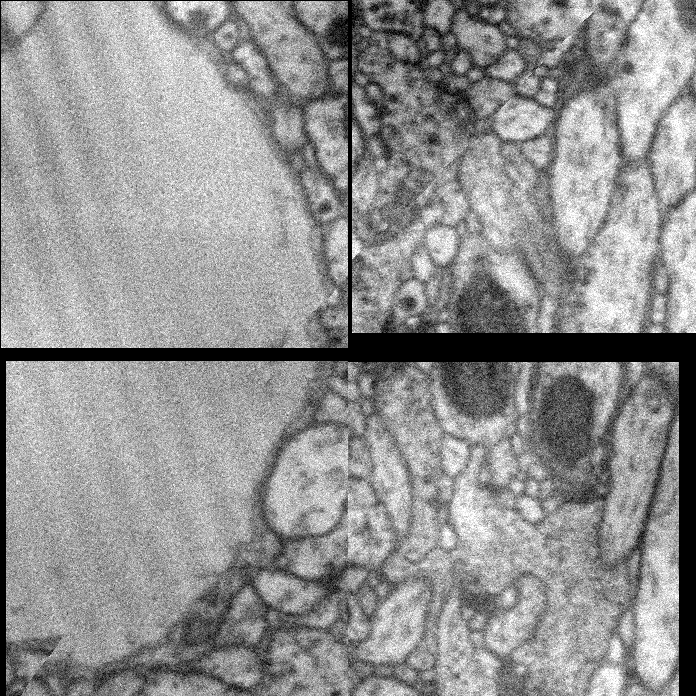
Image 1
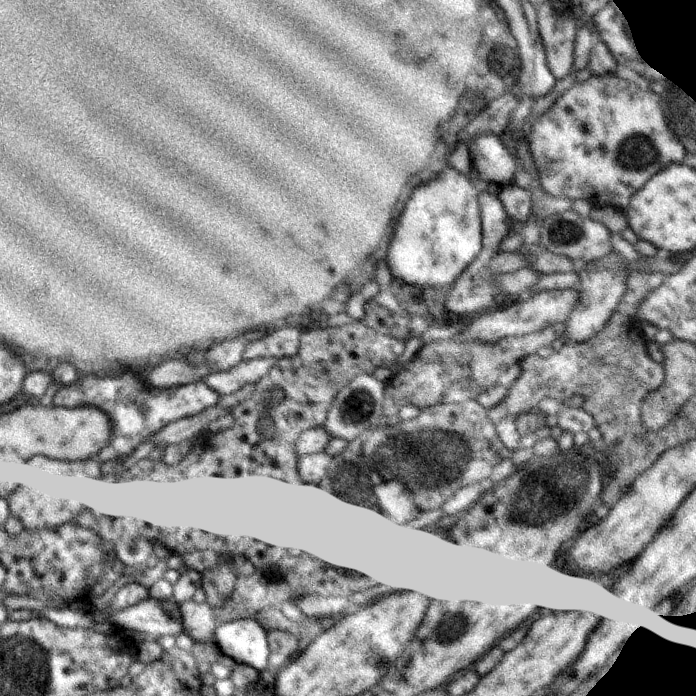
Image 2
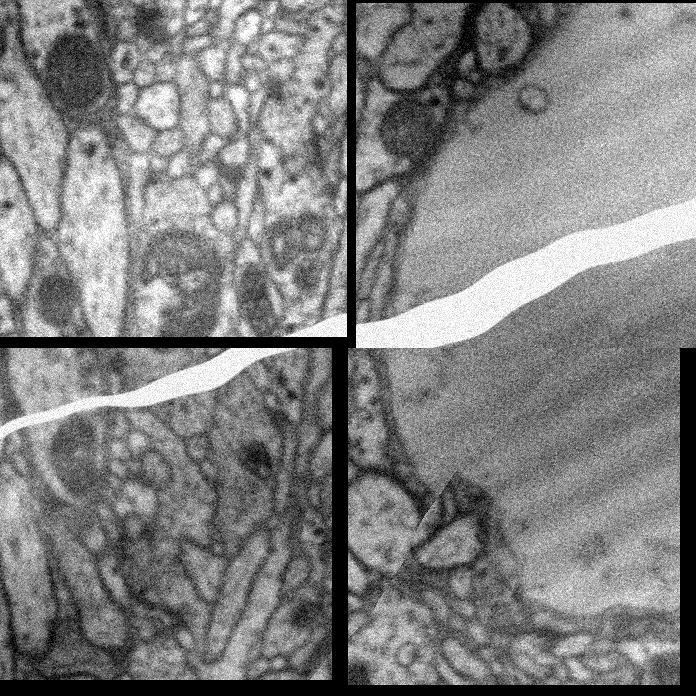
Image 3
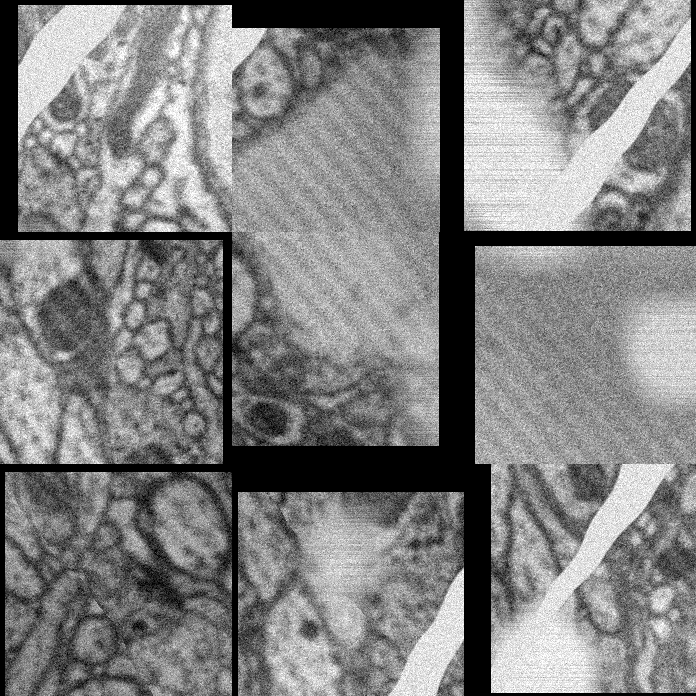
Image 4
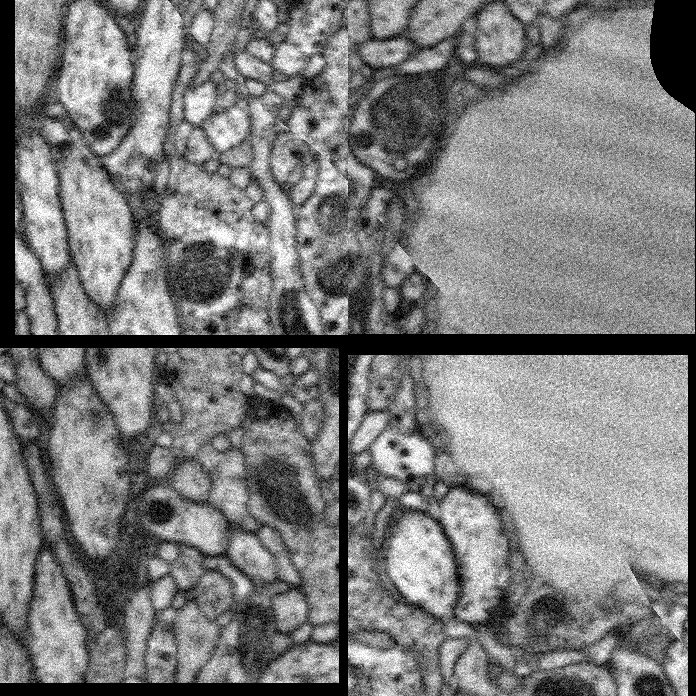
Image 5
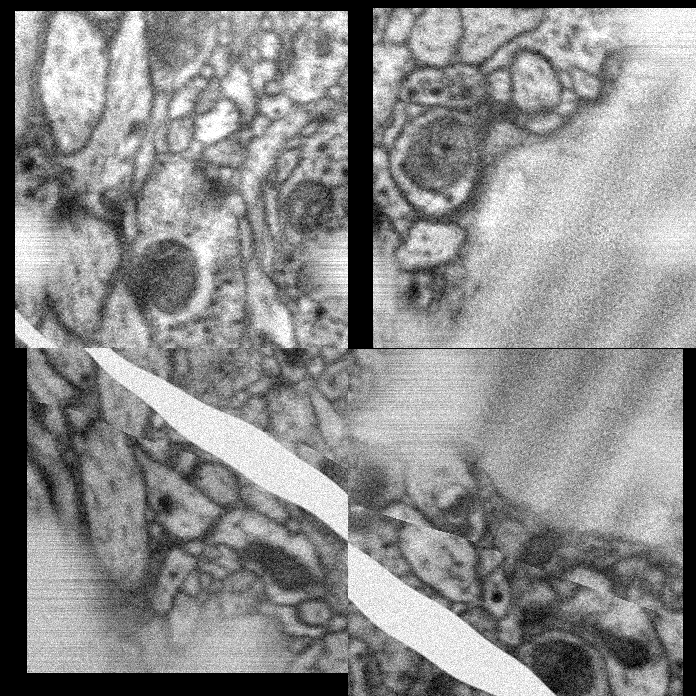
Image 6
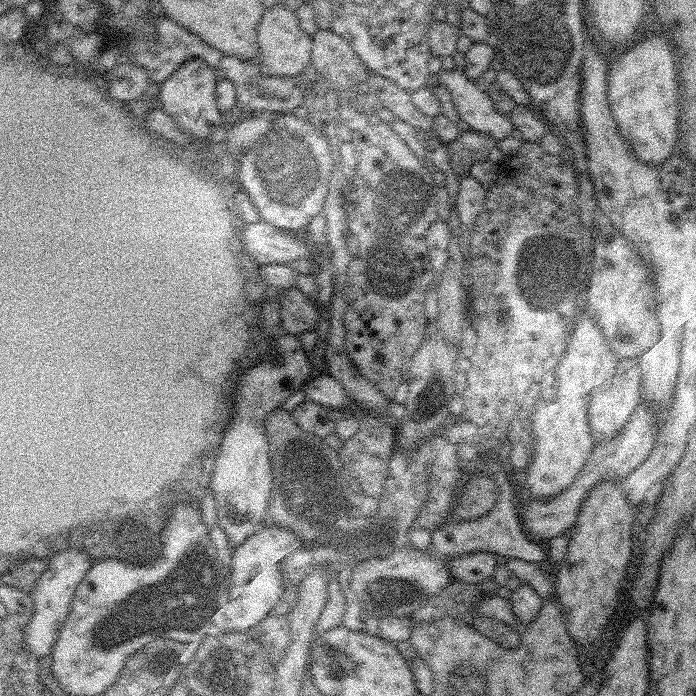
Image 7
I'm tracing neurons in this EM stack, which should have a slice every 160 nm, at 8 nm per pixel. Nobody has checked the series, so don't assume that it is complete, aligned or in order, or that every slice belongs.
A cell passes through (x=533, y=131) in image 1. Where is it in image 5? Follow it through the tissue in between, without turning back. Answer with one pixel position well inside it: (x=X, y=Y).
(x=228, y=130)

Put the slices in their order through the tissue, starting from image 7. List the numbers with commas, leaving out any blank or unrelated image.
7, 6, 5, 4, 3, 2, 1

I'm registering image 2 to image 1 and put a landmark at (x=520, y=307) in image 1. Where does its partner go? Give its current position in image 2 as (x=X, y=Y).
(x=419, y=494)

